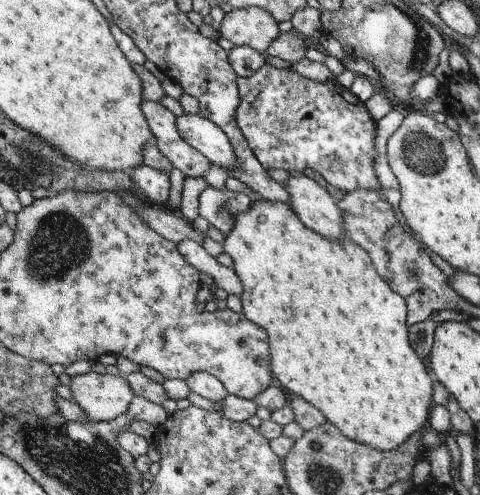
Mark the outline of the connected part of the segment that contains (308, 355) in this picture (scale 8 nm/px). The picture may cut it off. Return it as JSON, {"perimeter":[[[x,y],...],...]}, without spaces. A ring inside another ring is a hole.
{"perimeter":[[[264,199],[253,202],[248,212],[244,212],[236,218],[232,232],[223,240],[223,246],[224,252],[234,262],[233,270],[243,287],[240,296],[243,314],[250,322],[254,322],[256,326],[266,330],[269,338],[270,370],[275,383],[287,394],[295,395],[306,400],[308,404],[312,404],[318,412],[322,412],[327,422],[336,426],[340,430],[340,434],[344,434],[346,438],[360,444],[366,444],[370,448],[382,450],[382,452],[398,448],[410,436],[414,436],[416,432],[422,431],[428,425],[431,408],[434,405],[433,379],[426,372],[426,361],[420,360],[410,346],[406,302],[400,294],[392,291],[392,288],[378,275],[370,256],[366,254],[366,250],[362,250],[358,244],[347,237],[340,238],[340,240],[328,240],[328,238],[324,238],[304,226],[288,204],[268,202]]]}

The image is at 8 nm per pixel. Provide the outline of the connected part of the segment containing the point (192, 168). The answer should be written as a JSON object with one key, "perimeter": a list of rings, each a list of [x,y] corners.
{"perimeter":[[[144,100],[142,112],[154,134],[154,145],[185,178],[204,178],[210,168],[208,158],[184,142],[176,127],[176,116],[160,102]]]}

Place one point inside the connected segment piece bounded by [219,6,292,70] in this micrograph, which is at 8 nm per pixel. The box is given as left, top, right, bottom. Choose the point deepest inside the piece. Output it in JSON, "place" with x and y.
{"place":[254,27]}

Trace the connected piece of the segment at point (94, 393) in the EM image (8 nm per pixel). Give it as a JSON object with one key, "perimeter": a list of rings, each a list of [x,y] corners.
{"perimeter":[[[86,372],[72,377],[71,390],[73,400],[84,408],[86,418],[93,422],[120,419],[135,398],[124,375]]]}

